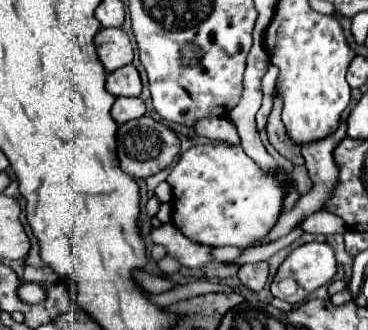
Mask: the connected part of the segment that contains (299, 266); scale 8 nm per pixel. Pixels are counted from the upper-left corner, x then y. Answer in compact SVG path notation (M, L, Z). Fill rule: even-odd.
M308 243L308 245L296 247L286 257L286 261L280 265L272 281L270 291L274 297L296 305L296 303L302 303L320 285L330 283L334 273L336 273L336 259L334 259L332 247L328 243ZM282 279L296 281L298 289L294 295L284 295L278 289L278 283Z

